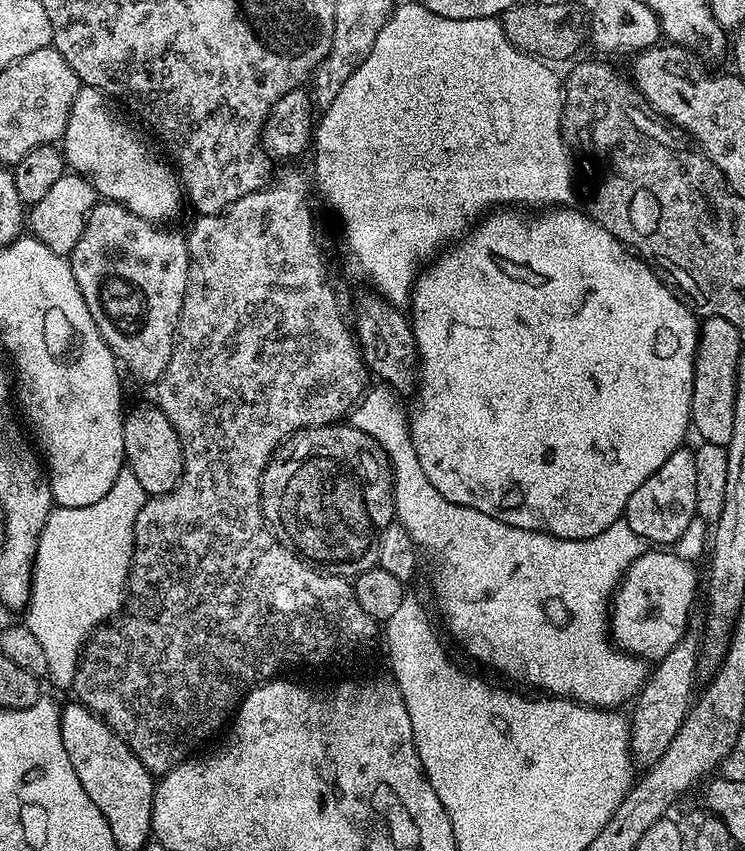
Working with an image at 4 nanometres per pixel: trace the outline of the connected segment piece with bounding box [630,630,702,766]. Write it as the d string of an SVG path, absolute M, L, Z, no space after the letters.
M689 630L685 632L661 660L655 661L654 667L649 671L648 679L645 680L643 688L640 689L631 705L630 727L632 737L630 746L632 747L632 758L637 765L651 766L666 754L674 734L682 726L689 708L694 703L694 691L692 686L698 673L700 654L702 651L702 636L699 631Z

